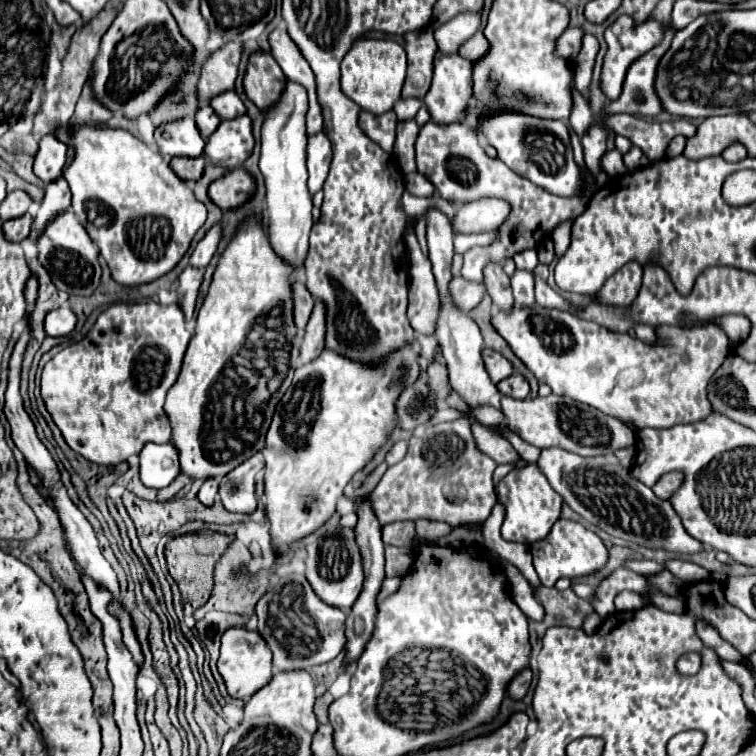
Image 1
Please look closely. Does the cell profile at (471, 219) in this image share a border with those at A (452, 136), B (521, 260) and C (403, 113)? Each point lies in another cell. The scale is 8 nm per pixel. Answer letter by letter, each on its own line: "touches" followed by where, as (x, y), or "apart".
A: touches (492, 197)
B: apart
C: apart

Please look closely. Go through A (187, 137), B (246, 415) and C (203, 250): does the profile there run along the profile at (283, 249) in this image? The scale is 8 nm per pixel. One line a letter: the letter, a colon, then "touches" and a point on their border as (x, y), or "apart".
A: apart
B: touches (278, 255)
C: apart

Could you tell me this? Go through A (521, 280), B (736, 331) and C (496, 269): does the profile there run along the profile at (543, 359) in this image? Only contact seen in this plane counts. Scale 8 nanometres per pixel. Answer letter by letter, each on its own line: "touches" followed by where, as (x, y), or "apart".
A: touches (524, 305)
B: touches (724, 329)
C: touches (504, 309)

